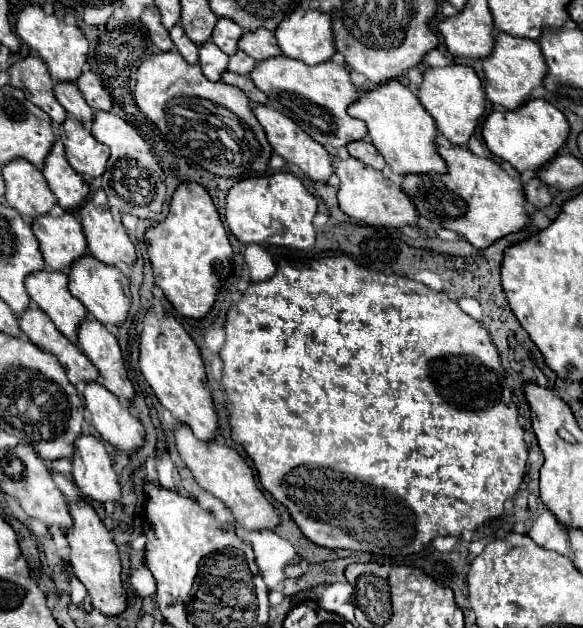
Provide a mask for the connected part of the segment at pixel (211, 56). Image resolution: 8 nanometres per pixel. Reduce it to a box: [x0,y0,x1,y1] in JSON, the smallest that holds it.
[199,42,227,82]

